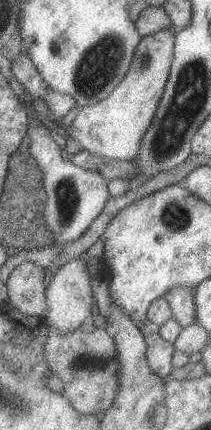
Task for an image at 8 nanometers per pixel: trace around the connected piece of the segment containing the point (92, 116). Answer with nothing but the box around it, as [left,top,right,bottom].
[55,27,178,162]

